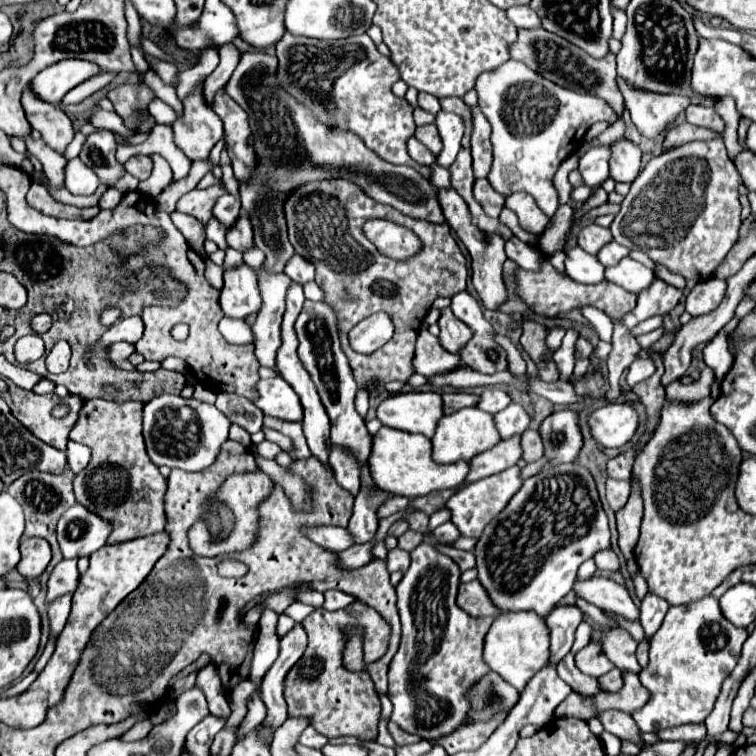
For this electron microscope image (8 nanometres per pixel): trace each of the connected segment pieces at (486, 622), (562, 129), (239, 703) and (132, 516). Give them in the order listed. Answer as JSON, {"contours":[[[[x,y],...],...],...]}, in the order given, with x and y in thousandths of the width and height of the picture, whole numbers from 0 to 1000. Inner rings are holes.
{"contours":[[[[561,716],[542,731],[542,739],[542,750],[524,776],[532,848],[516,877],[513,922],[521,930],[519,948],[534,967],[574,978],[608,962],[622,938],[614,917],[648,888],[638,872],[638,856],[653,819],[627,819],[603,800],[608,753],[595,737]]],[[[677,78],[661,86],[661,91],[638,97],[627,118],[632,120],[632,142],[651,165],[648,187],[653,218],[646,239],[664,258],[696,253],[709,263],[712,274],[730,287],[741,271],[733,247],[733,231],[741,216],[770,192],[783,163],[817,155],[815,147],[799,131],[746,118]]],[[[320,901],[320,903],[315,903],[315,906],[304,914],[302,927],[304,927],[304,935],[307,935],[307,946],[302,948],[298,960],[311,962],[319,956],[323,946],[325,946],[325,927],[328,927],[328,922],[331,922],[336,914],[339,914],[339,906],[336,906],[333,901]]],[[[122,528],[106,541],[103,560],[93,573],[95,583],[111,586],[122,594],[119,615],[98,634],[101,663],[132,684],[151,689],[151,702],[143,710],[143,718],[159,718],[196,705],[209,705],[220,694],[220,634],[212,628],[209,618],[201,615],[193,599],[188,581],[188,538],[188,533],[172,536]]]]}

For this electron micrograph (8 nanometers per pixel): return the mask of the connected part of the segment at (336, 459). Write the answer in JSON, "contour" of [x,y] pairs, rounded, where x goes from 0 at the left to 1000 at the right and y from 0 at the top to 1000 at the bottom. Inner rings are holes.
{"contour":[[[437,589],[434,612],[444,626],[447,642],[471,655],[476,647],[476,612],[471,610],[471,604],[466,604],[466,599],[460,599],[460,594],[455,594],[452,589]]]}

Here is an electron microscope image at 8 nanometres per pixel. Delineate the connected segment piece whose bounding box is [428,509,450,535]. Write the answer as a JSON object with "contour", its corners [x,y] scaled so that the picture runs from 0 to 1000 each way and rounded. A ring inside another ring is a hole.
{"contour":[[[582,673],[582,676],[577,676],[574,681],[569,681],[569,692],[566,692],[566,708],[571,708],[571,702],[574,702],[579,694],[590,692],[590,689],[595,689],[595,676],[593,676],[593,673]]]}

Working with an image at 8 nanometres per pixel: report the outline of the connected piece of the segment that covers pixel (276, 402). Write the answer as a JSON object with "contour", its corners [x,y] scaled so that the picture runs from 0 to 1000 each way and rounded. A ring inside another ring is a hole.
{"contour":[[[373,499],[344,501],[341,520],[344,528],[339,530],[339,538],[344,538],[349,549],[360,549],[376,557],[399,557],[397,528]]]}

